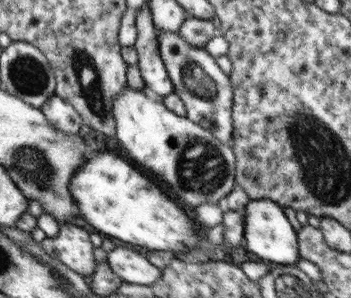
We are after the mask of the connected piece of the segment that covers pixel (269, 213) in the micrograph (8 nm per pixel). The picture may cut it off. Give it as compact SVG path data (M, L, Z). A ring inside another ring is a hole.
M252 200L246 206L244 214L244 234L246 246L249 252L265 262L275 263L278 265L294 265L301 257L299 255L299 246L297 232L294 226L286 218L283 209L273 200Z

